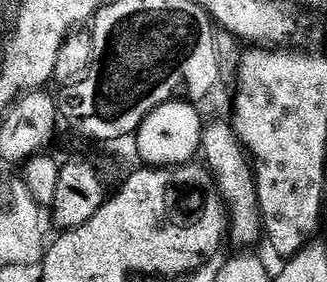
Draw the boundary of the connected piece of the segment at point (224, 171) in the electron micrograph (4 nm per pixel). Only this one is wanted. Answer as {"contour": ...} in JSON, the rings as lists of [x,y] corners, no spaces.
{"contour":[[[229,120],[214,121],[205,126],[202,130],[201,156],[204,164],[215,181],[218,182],[218,191],[222,194],[232,220],[228,225],[228,237],[232,242],[242,245],[238,247],[254,247],[263,236],[262,212],[258,209],[258,183],[254,176],[254,166],[247,150],[234,133],[233,124]]]}

